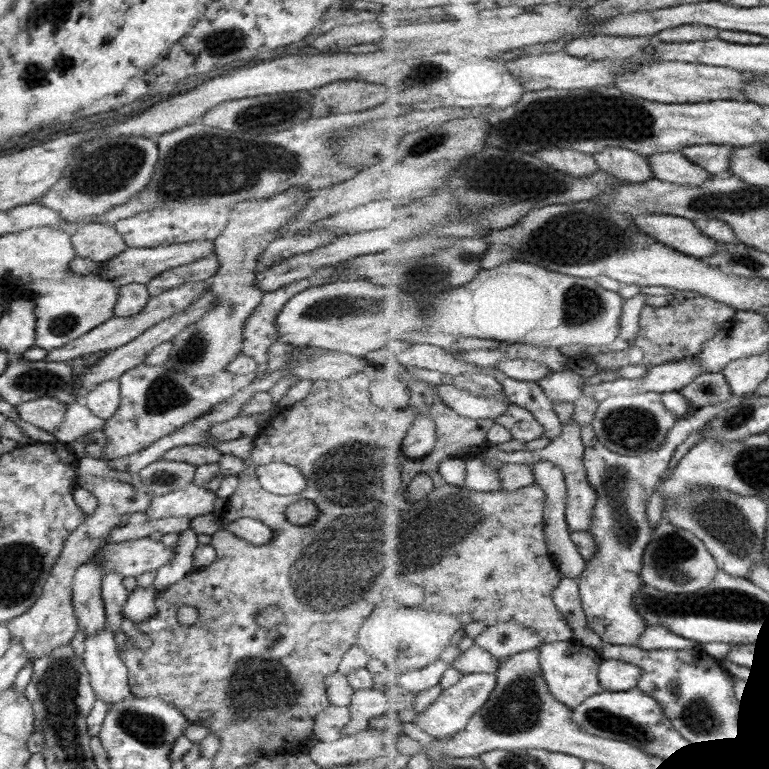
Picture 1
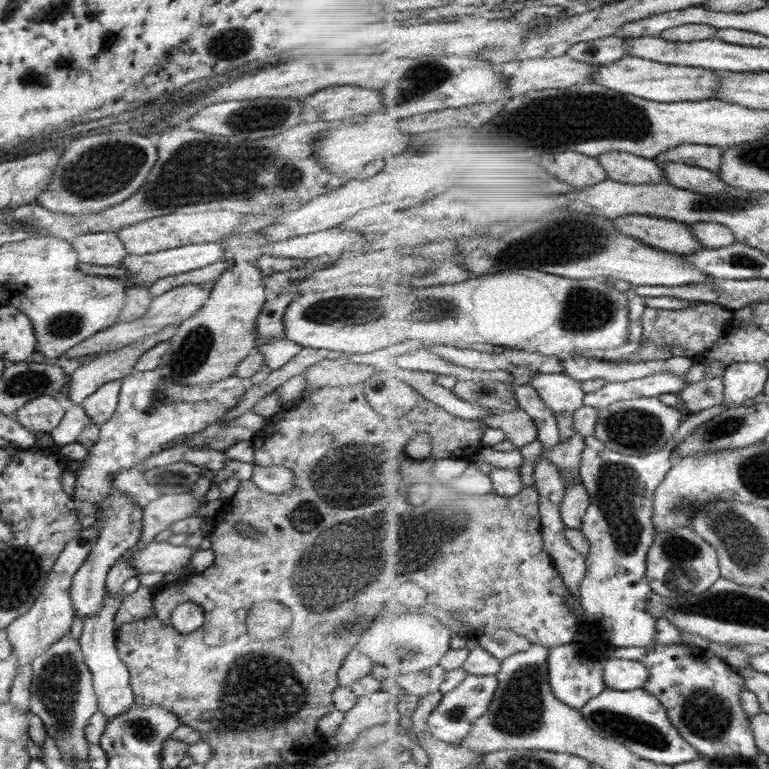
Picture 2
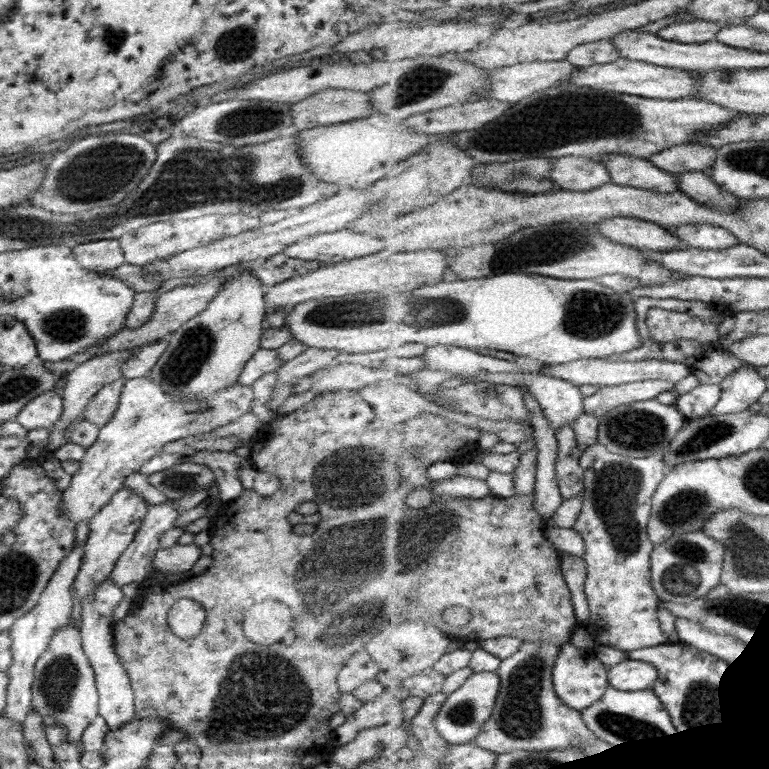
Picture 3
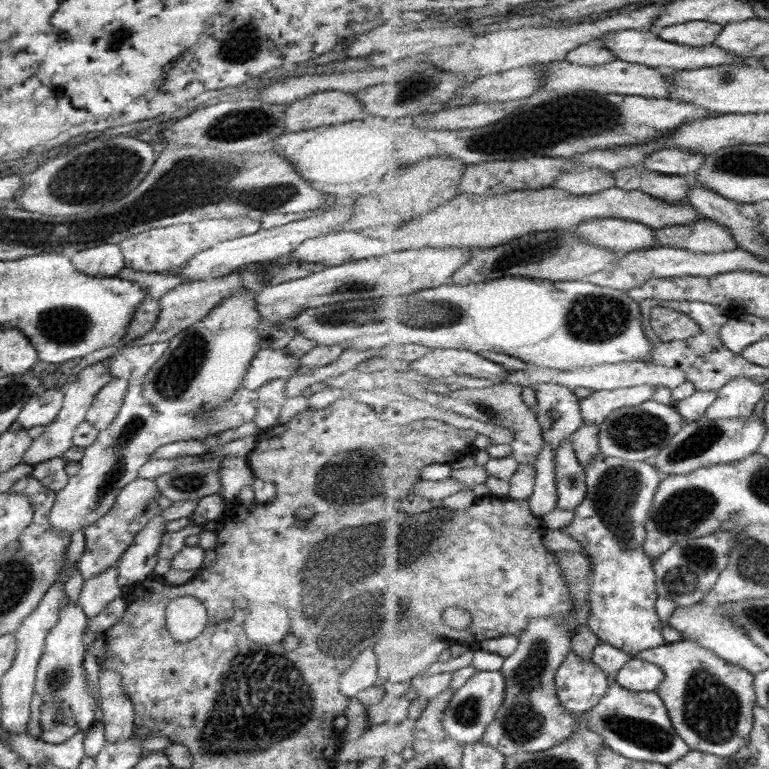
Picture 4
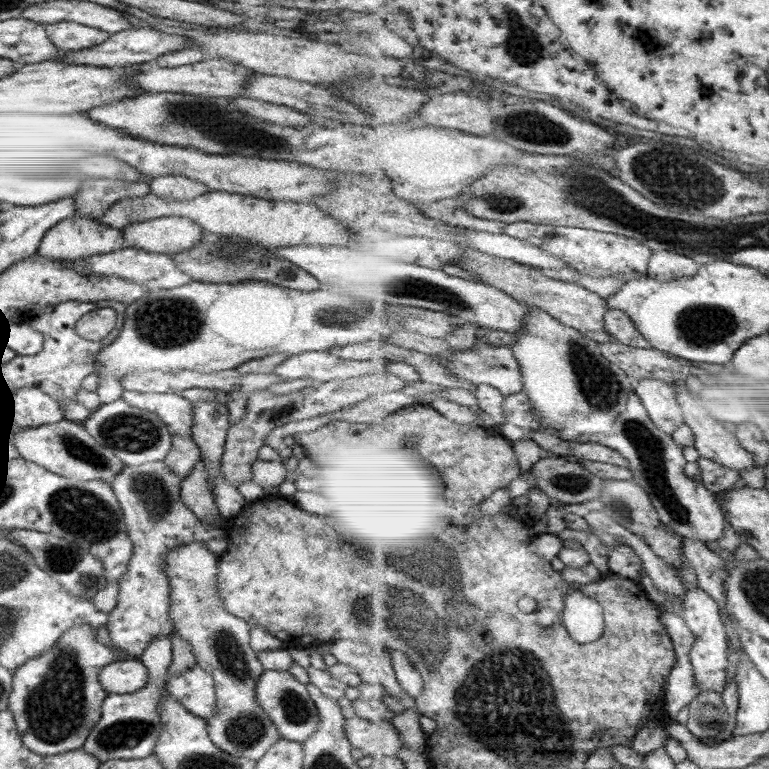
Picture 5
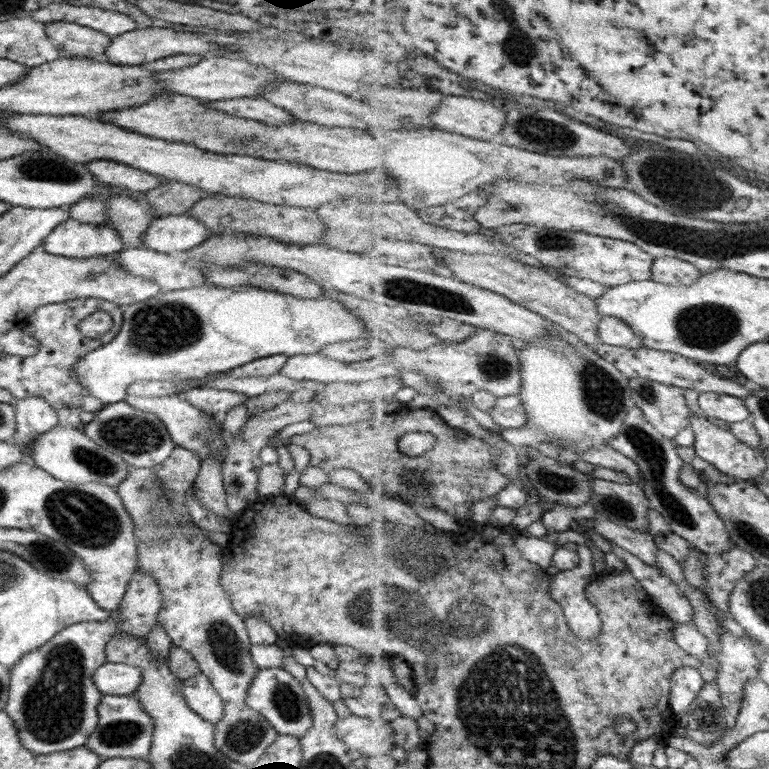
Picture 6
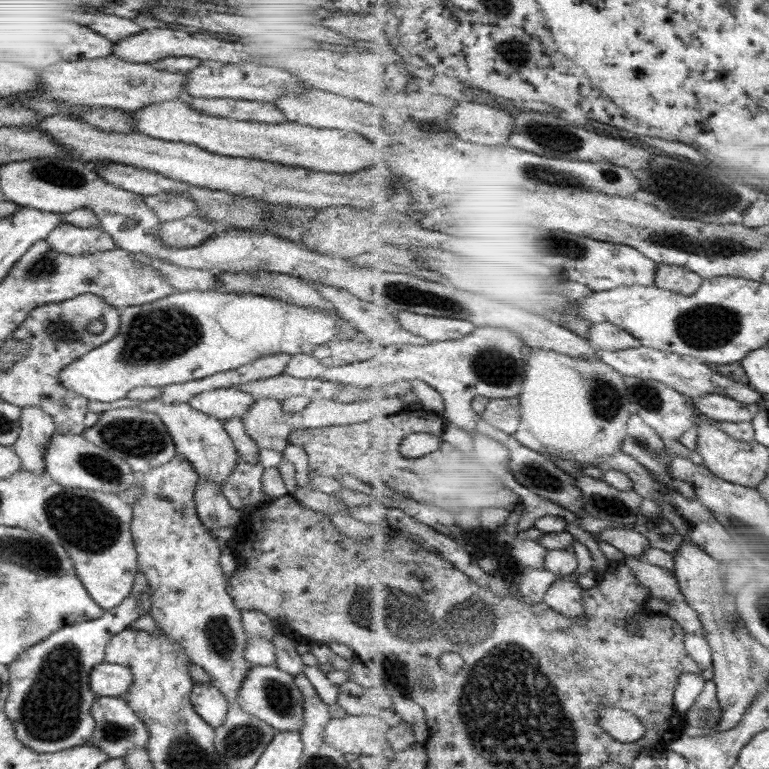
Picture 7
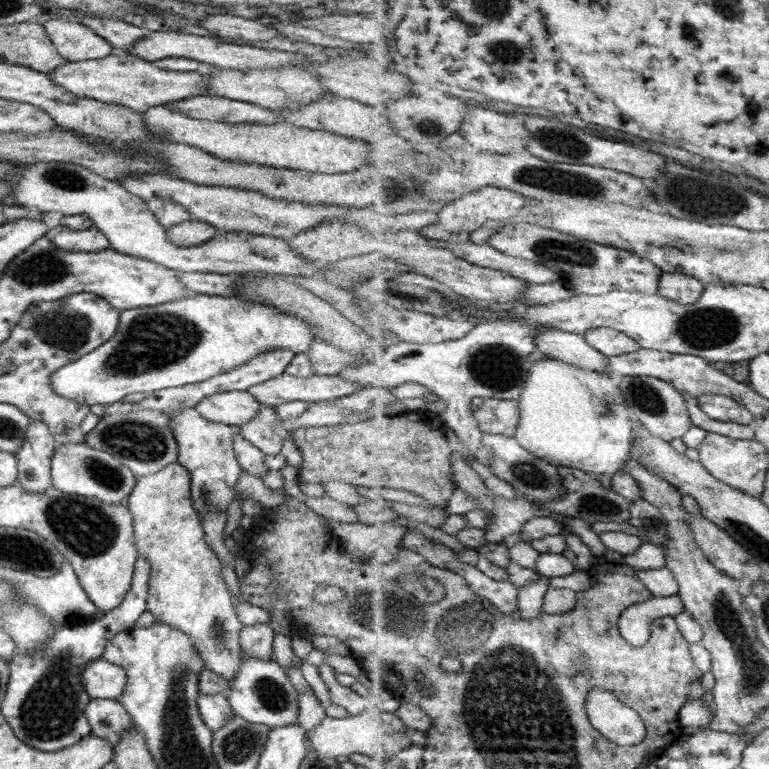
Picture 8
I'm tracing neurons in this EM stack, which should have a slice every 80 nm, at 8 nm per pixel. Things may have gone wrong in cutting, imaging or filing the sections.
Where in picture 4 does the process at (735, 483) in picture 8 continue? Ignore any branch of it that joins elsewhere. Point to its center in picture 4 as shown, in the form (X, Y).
(56, 439)

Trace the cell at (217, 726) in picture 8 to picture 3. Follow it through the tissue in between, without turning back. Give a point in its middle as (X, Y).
(579, 680)

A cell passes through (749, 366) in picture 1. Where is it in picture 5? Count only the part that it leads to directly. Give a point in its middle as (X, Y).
(30, 408)

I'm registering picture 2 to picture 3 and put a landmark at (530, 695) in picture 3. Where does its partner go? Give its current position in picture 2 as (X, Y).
(530, 695)

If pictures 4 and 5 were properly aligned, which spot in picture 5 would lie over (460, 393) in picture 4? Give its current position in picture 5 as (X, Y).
(308, 393)

